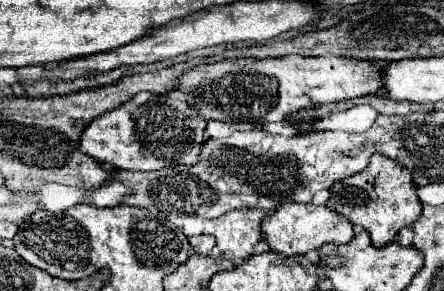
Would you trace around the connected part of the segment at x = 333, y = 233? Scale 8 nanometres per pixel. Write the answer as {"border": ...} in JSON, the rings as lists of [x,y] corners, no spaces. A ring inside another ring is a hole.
{"border":[[[283,204],[273,214],[265,214],[265,218],[261,220],[261,230],[263,240],[269,244],[269,250],[281,256],[307,254],[309,250],[317,250],[327,242],[347,244],[355,236],[353,226],[343,216],[337,216],[337,212],[329,210],[327,206],[315,204]]]}

